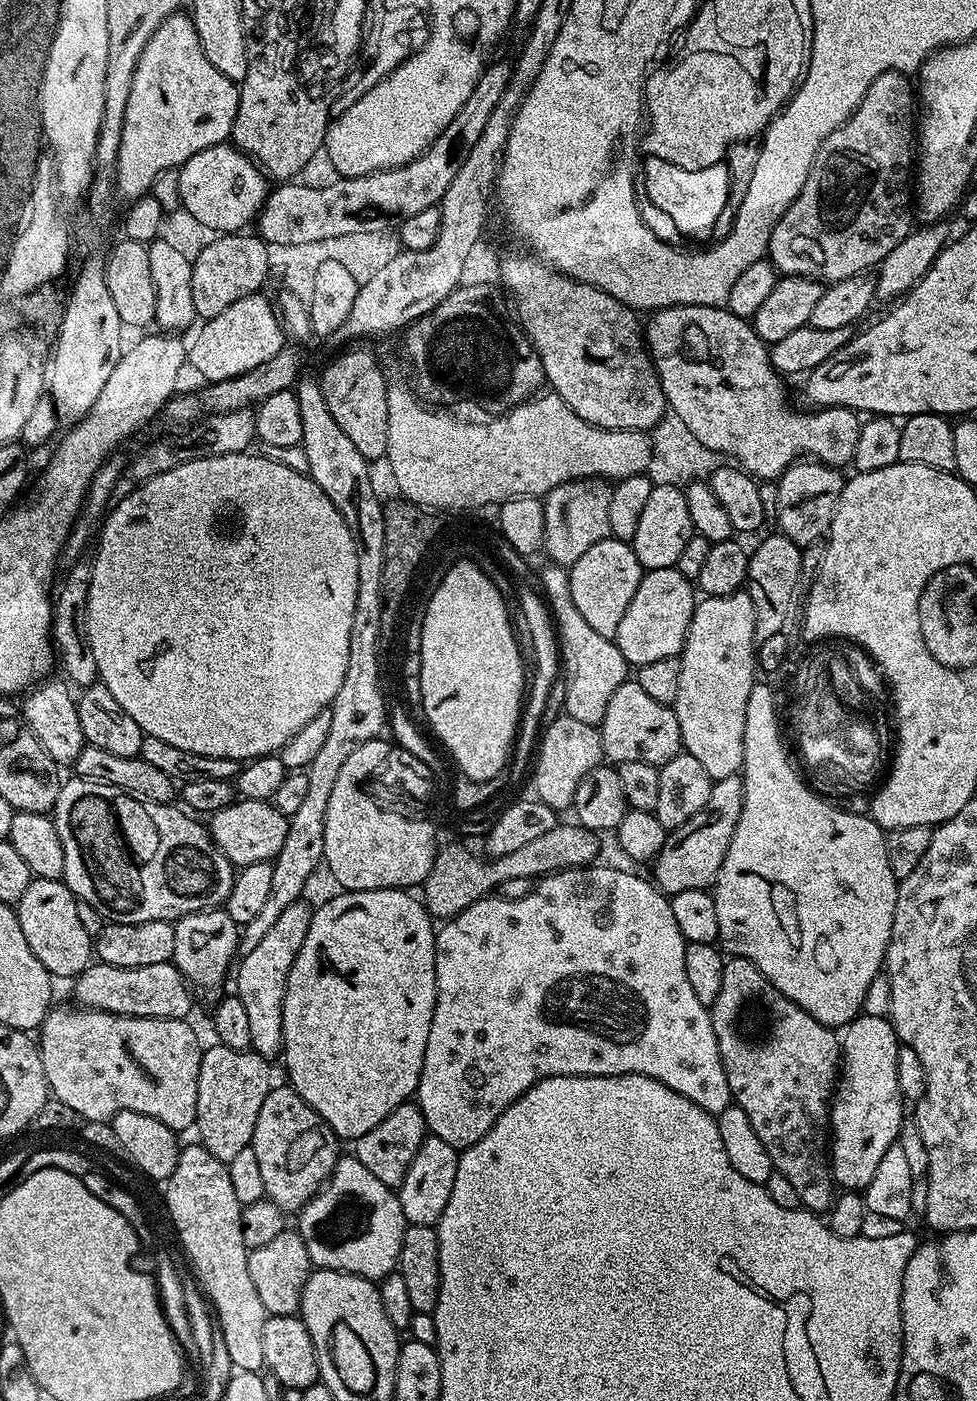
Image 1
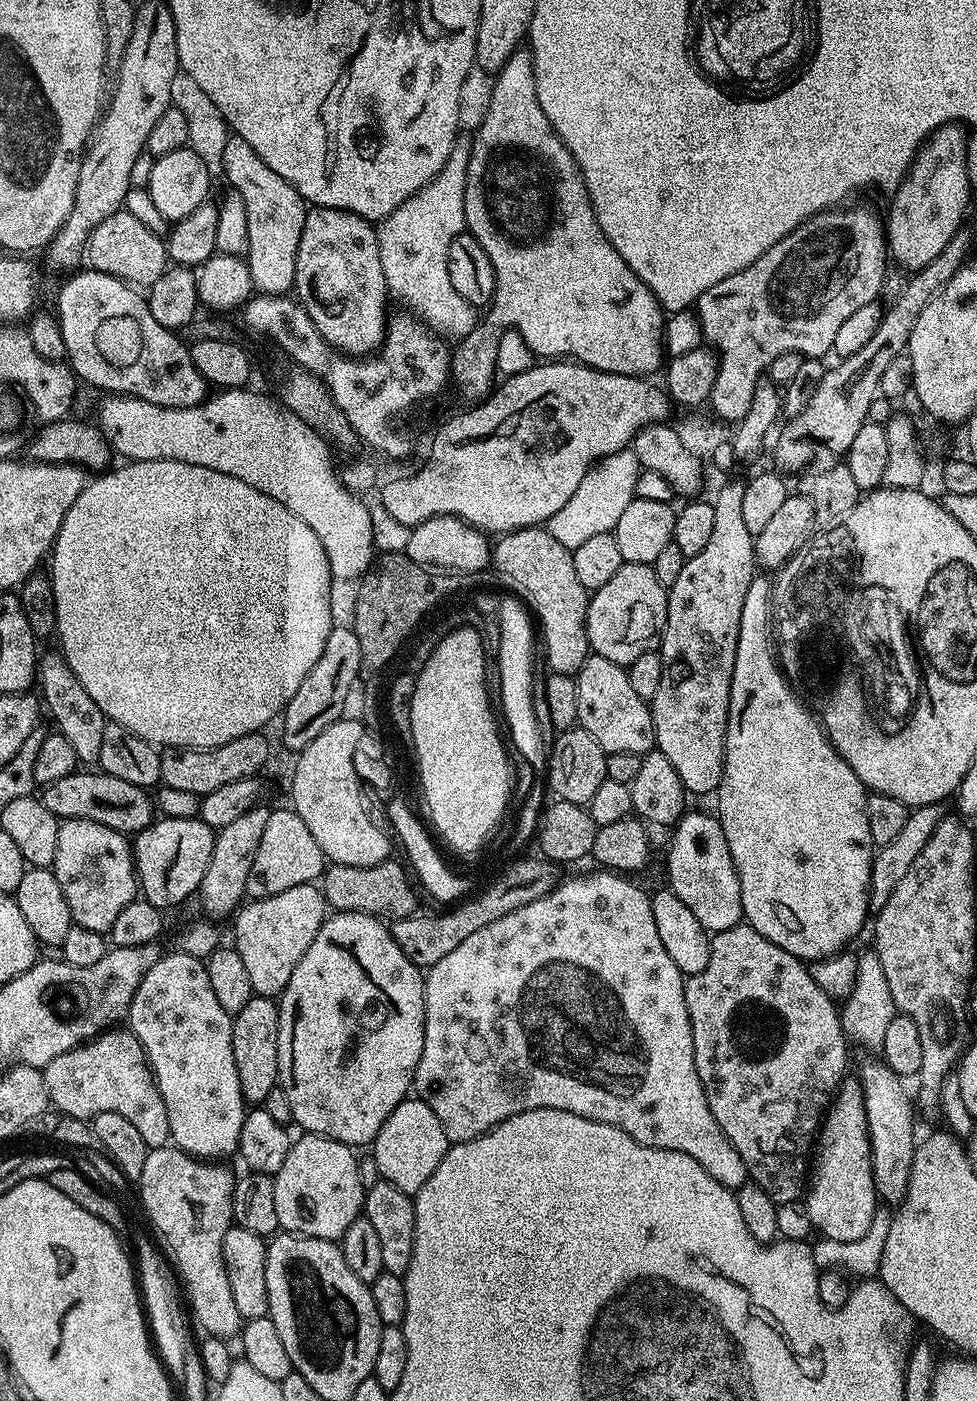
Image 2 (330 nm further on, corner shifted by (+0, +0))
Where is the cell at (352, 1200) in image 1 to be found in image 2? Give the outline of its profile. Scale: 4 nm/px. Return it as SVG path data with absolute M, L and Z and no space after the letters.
M301 1135L301 1140L291 1141L286 1162L274 1174L274 1210L278 1210L278 1222L285 1233L323 1240L339 1241L344 1231L361 1215L365 1188L358 1178L358 1156L349 1145L331 1140L328 1136Z

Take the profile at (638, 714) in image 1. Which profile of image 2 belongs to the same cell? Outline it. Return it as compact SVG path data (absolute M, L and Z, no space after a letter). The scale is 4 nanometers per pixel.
M590 654L574 677L578 686L578 724L604 747L605 753L629 752L643 756L656 748L656 731L649 701L638 698L621 665Z

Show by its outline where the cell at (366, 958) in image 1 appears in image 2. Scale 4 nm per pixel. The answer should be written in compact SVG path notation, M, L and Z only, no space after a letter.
M336 912L325 919L318 930L314 942L298 962L286 990L278 998L280 1017L278 1018L278 1080L279 1088L284 1091L290 1102L292 1120L304 1127L303 1131L317 1136L328 1136L349 1146L356 1144L371 1145L378 1130L390 1118L390 1114L413 1091L416 1067L422 1058L424 1045L424 976L421 969L412 963L394 942L389 925L383 919L368 916L364 912Z

